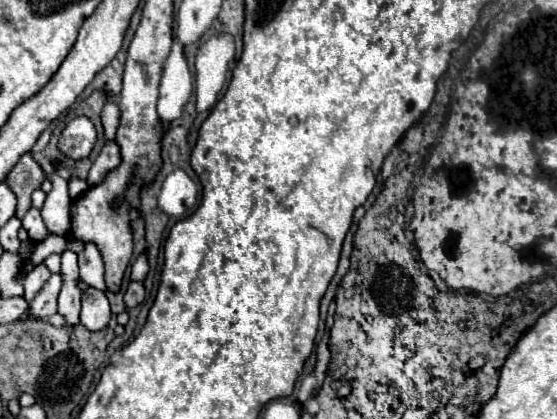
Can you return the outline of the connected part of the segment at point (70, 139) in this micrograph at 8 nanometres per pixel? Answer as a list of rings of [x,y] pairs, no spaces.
[[[74,117],[60,133],[58,151],[72,161],[80,161],[92,153],[96,139],[96,127],[88,117]]]

